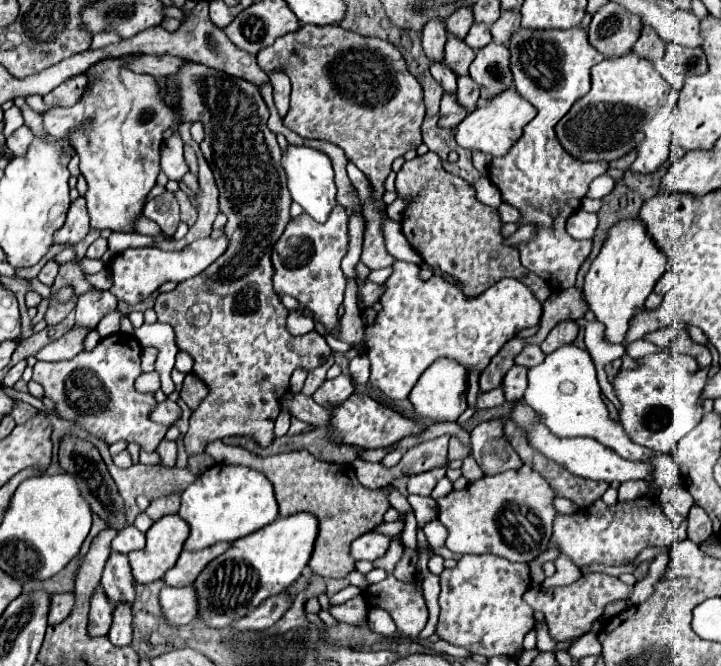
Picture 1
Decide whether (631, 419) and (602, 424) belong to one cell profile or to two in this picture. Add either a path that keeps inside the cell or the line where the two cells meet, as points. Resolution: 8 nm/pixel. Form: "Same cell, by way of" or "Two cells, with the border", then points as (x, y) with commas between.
Two cells, with the border (618, 421), (622, 423), (624, 432), (628, 435), (628, 438), (631, 438), (636, 444), (641, 444), (643, 447), (652, 449), (654, 452), (661, 453)

